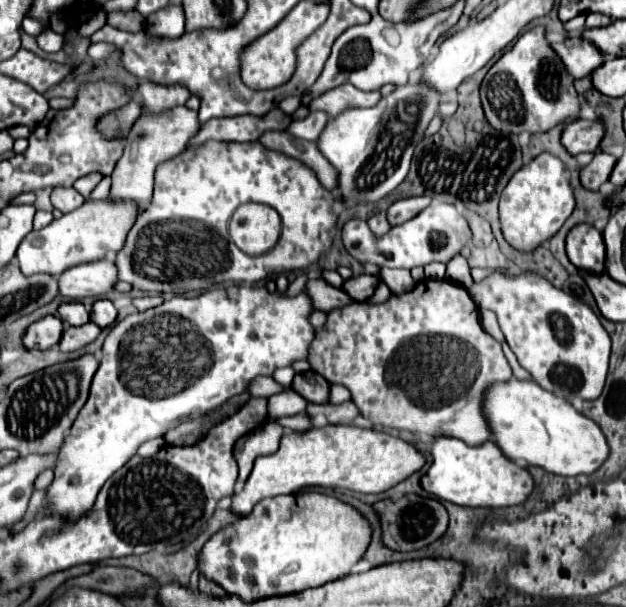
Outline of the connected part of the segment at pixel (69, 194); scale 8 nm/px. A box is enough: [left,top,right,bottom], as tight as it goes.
[50,187,86,213]

